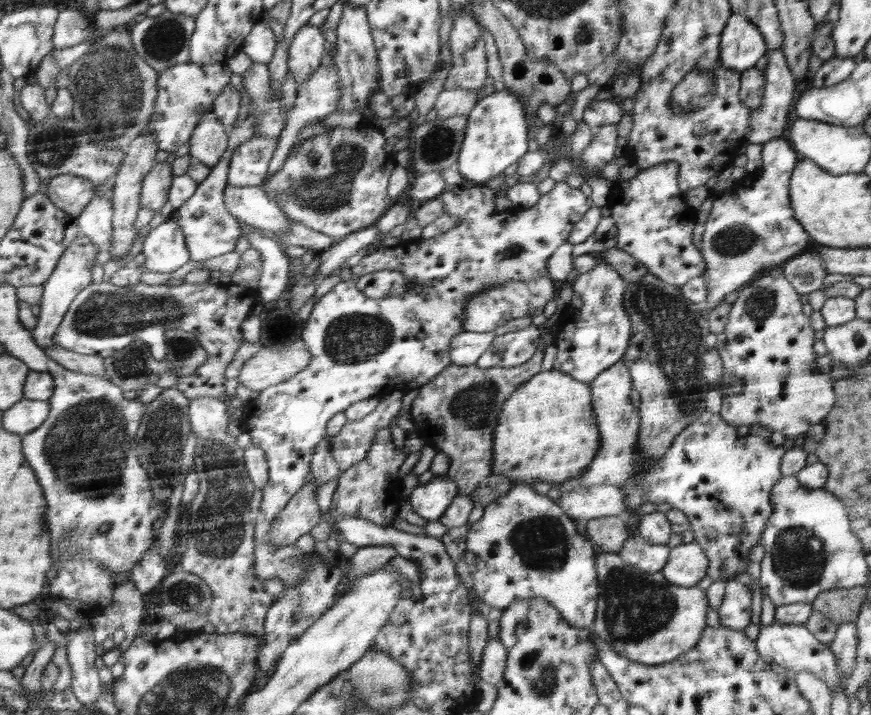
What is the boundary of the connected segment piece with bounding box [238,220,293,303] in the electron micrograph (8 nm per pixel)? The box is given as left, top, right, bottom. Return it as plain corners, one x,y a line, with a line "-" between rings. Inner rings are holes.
238,220
242,234
247,236
252,248
260,251
262,274
258,279
257,293
262,303
278,302
282,296
288,296
288,280
293,266
288,263
284,248
274,238
269,238
256,230
254,226

